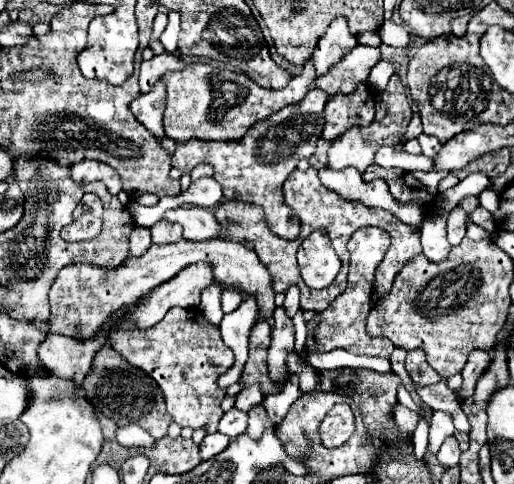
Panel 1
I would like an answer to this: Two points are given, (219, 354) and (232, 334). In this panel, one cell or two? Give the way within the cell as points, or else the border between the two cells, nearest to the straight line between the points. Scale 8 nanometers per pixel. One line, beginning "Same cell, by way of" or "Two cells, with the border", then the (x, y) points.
Two cells, with the border (219, 327), (223, 341), (231, 348), (234, 354), (233, 367), (228, 372), (225, 372), (218, 381), (218, 385), (226, 389)

